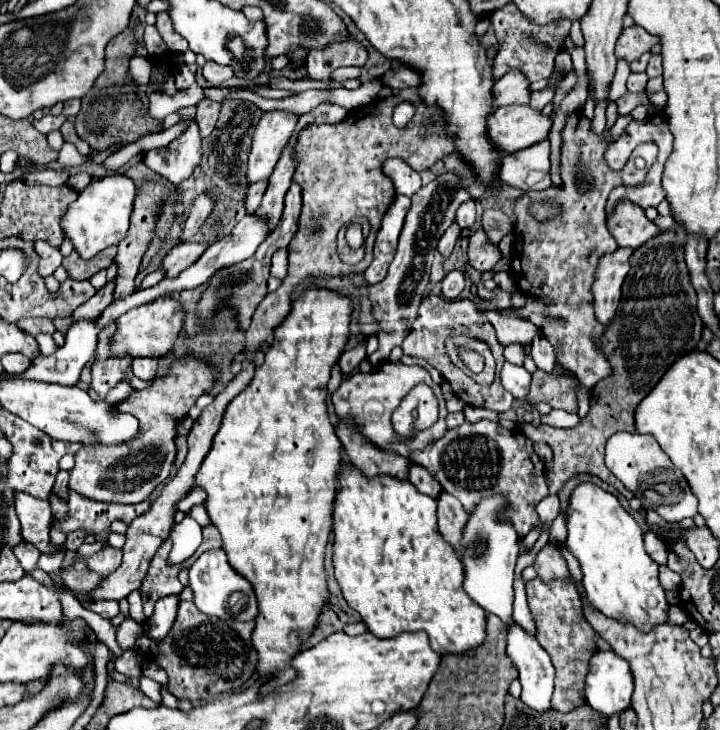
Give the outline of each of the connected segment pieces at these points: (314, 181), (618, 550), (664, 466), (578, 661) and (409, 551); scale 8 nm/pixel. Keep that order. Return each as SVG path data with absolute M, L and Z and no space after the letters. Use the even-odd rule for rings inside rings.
M415 87L411 89L403 89L399 91L397 95L389 97L389 99L381 99L381 101L373 101L365 107L357 107L353 111L349 111L347 119L339 125L309 125L307 129L301 131L299 135L299 143L297 143L297 151L295 151L295 157L299 161L297 165L297 171L293 175L293 179L303 187L303 209L301 209L301 217L299 217L299 231L297 235L293 237L293 241L289 243L289 271L287 271L287 277L281 281L281 285L273 291L273 293L267 293L267 297L259 303L255 315L253 315L253 321L247 329L247 355L251 357L253 353L257 353L261 349L261 345L273 335L275 327L283 321L283 317L287 317L289 309L291 309L291 293L293 289L303 281L307 279L309 275L319 275L319 277L333 277L333 275L349 275L349 273L363 273L371 261L373 261L373 241L375 241L375 235L381 227L381 219L385 215L385 211L389 209L391 201L395 199L393 197L393 185L389 183L389 179L383 175L381 171L381 165L385 159L389 157L399 157L403 159L411 169L415 171L425 171L429 167L433 167L439 159L443 159L445 155L453 153L455 151L455 145L451 141L451 137L445 135L445 129L443 129L443 115L437 107L427 107L421 99L419 99L419 93ZM401 101L409 101L415 105L415 115L413 119L409 121L409 125L405 125L403 129L397 129L391 121L391 113L395 109L397 103ZM355 217L365 217L369 223L371 223L371 233L367 237L367 251L365 251L365 257L361 263L357 265L345 265L339 255L337 255L337 231L347 225L349 221L353 221Z
M591 483L579 485L573 491L567 509L567 529L569 535L565 543L579 559L587 599L597 611L623 623L631 623L645 633L655 625L667 623L669 601L659 583L659 565L645 553L643 531L615 495Z
M613 433L605 447L607 469L629 489L645 509L657 511L665 521L681 523L697 513L697 499L691 493L683 473L675 469L671 459L663 453L651 435L639 433Z
M533 579L527 583L527 603L537 623L537 641L549 653L551 663L555 665L555 693L553 693L553 709L559 713L567 713L575 707L585 705L583 689L585 675L589 669L589 659L597 651L593 635L595 631L587 625L583 617L583 605L579 593L571 581L551 581L543 583Z
M353 465L343 467L339 485L341 489L333 511L335 579L349 607L361 615L367 631L381 639L389 639L405 631L425 631L433 651L439 655L463 655L479 647L485 641L485 611L481 605L475 605L463 589L463 563L437 529L437 501L419 493L409 481L399 481L395 477L367 479Z

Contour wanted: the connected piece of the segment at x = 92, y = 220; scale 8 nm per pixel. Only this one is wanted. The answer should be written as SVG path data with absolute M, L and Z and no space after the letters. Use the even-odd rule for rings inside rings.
M119 173L105 175L93 181L83 193L79 193L79 199L67 207L67 213L63 215L61 221L63 235L73 243L73 251L77 251L79 257L83 259L91 259L99 251L117 245L129 229L133 197L135 197L135 183L127 175Z

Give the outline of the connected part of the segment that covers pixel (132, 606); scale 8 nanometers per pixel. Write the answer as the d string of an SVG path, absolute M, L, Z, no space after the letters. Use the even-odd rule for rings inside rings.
M133 591L133 593L127 597L127 601L129 601L129 617L131 617L135 623L139 623L139 625L147 623L147 617L145 617L143 605L141 605L141 595L139 595L139 591Z

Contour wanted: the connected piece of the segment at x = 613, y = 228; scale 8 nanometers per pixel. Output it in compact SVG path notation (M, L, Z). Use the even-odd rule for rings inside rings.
M621 201L619 205L615 205L615 209L607 215L607 229L615 237L619 247L631 249L637 249L639 245L661 233L661 229L645 217L643 209L631 201Z

